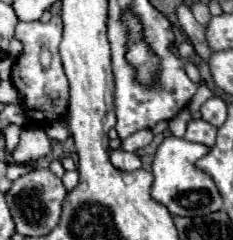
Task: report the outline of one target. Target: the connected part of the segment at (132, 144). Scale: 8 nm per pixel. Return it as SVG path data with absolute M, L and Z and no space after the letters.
M140 130L140 132L132 134L130 138L126 138L126 140L122 142L122 148L128 150L128 152L136 152L136 150L148 146L150 142L152 142L152 132L150 132L150 130Z

